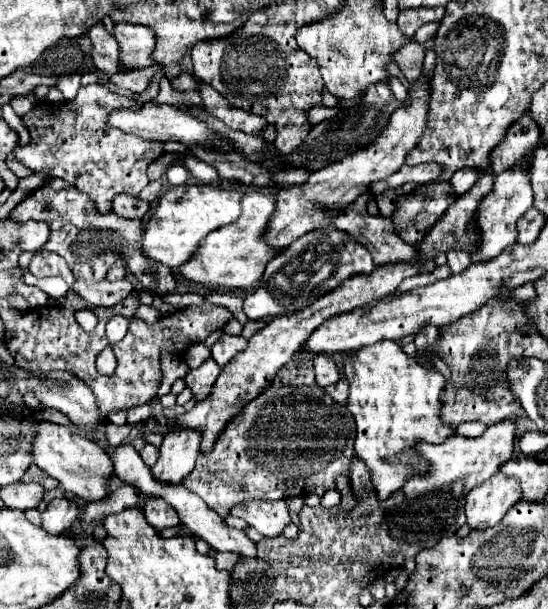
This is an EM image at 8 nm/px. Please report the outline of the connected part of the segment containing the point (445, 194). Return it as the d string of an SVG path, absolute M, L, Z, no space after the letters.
M428 182L418 186L414 192L398 200L398 208L392 216L394 224L400 226L400 236L408 244L420 242L428 226L436 222L440 214L454 202L450 182Z

